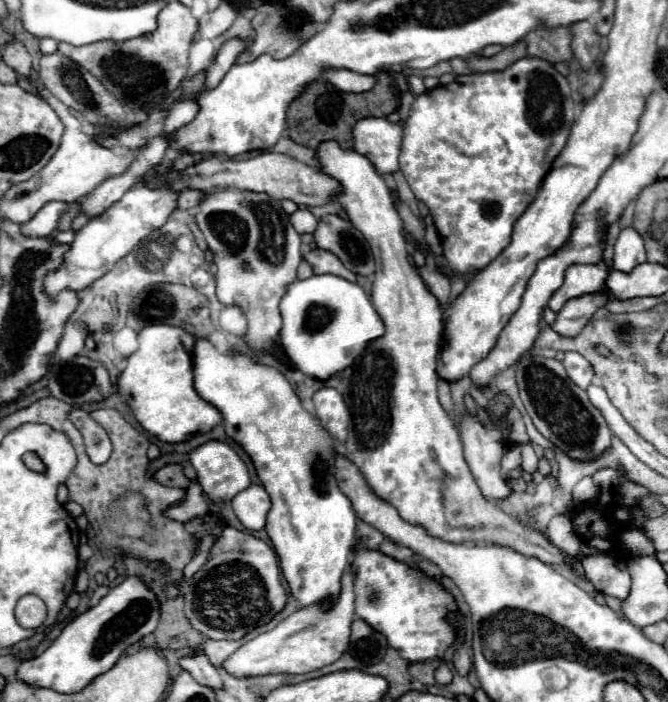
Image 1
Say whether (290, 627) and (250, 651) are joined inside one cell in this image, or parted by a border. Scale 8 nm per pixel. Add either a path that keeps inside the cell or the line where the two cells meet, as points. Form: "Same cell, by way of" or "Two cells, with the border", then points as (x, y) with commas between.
Same cell, by way of (270, 642)

